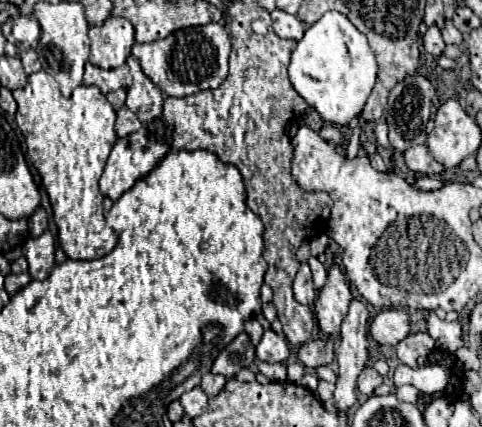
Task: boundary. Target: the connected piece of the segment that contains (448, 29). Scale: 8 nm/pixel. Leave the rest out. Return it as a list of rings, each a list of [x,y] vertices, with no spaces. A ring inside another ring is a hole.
[[[446,20],[446,26],[444,26],[444,30],[442,30],[442,36],[444,36],[444,42],[446,44],[462,44],[464,42],[464,38],[462,38],[462,34],[454,28],[454,24],[450,22],[450,20]]]

